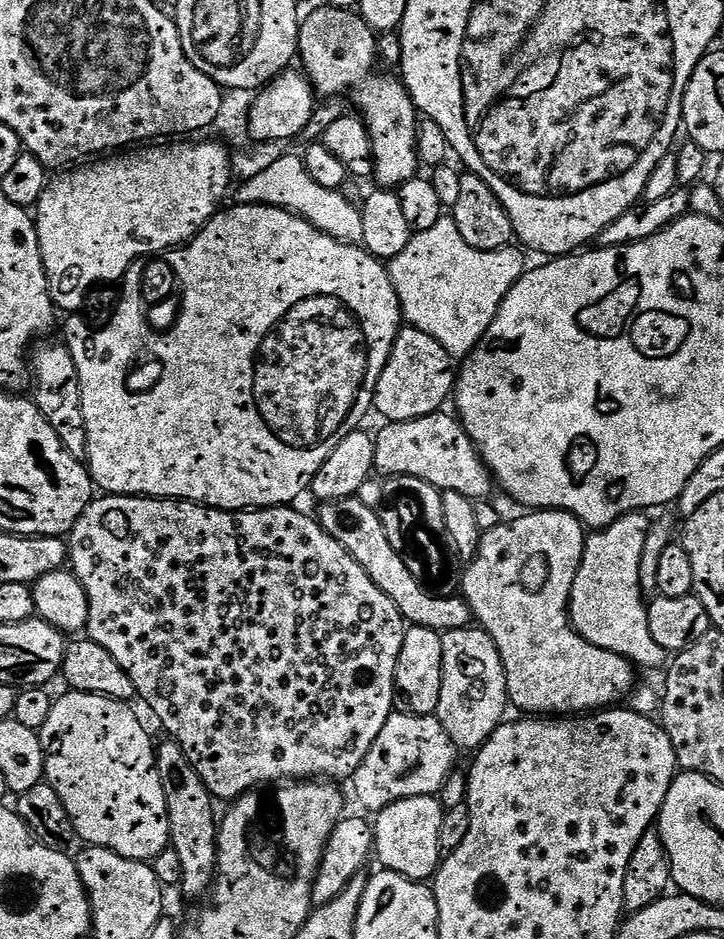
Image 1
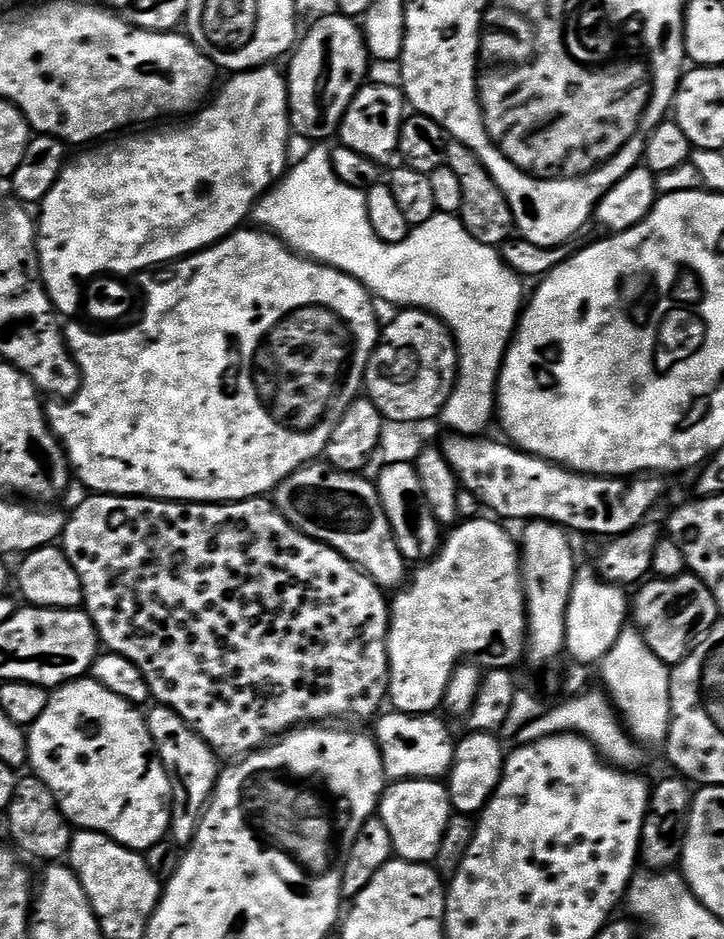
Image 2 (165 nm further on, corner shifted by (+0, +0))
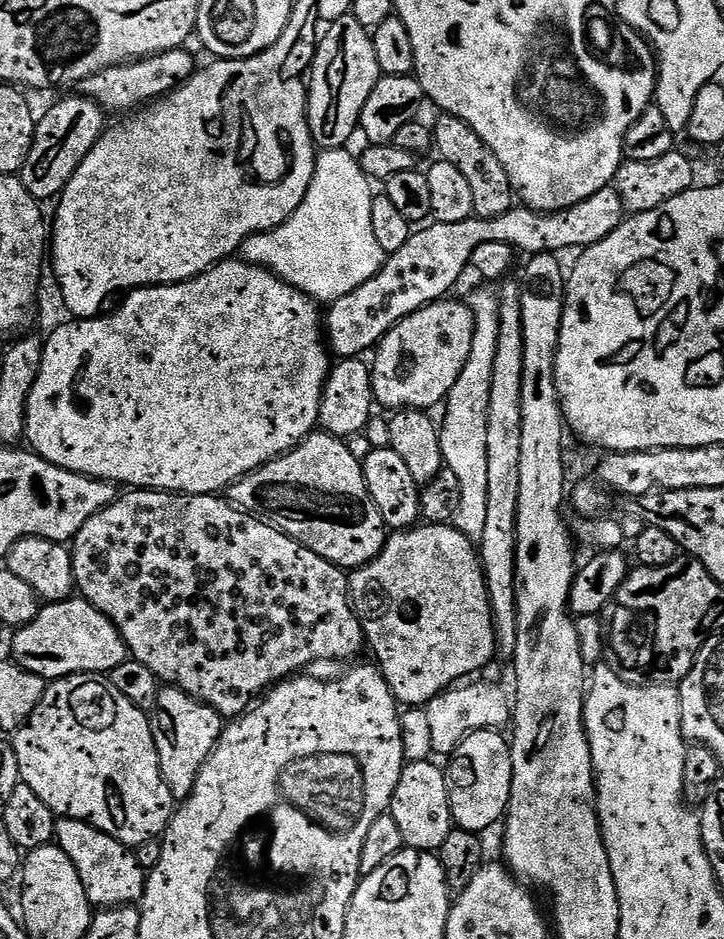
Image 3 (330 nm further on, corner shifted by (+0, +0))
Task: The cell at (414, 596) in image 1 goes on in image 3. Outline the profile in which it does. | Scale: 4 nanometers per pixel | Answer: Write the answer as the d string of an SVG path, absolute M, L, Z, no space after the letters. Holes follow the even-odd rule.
M323 430L313 432L285 456L243 476L227 489L226 496L237 508L275 524L336 568L355 570L371 564L390 535L368 493L363 463L354 458L341 437Z

